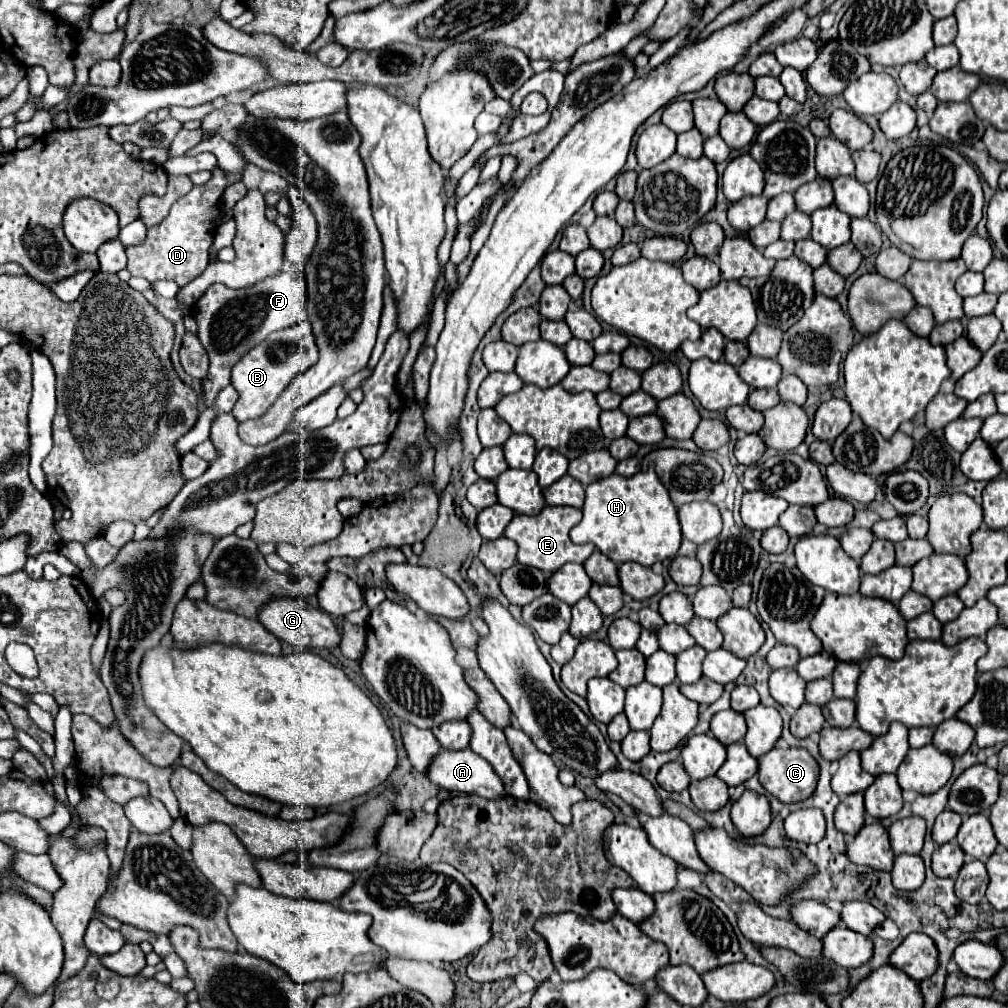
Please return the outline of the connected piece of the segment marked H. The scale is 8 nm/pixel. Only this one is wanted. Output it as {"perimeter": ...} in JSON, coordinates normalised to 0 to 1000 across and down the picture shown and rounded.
{"perimeter":[[[634,467],[628,473],[608,469],[602,475],[582,481],[578,515],[566,525],[566,537],[588,539],[612,561],[630,557],[638,563],[646,563],[652,557],[672,551],[676,541],[676,521],[672,505],[664,495],[664,487],[652,475],[650,467]]]}

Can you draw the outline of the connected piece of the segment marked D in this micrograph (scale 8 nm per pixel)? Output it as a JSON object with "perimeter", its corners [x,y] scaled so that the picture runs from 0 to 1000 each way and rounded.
{"perimeter":[[[219,166],[211,168],[209,178],[203,184],[191,186],[186,193],[176,197],[164,215],[164,219],[146,229],[146,237],[142,243],[126,245],[126,267],[134,275],[144,275],[148,281],[158,277],[170,277],[184,285],[195,273],[199,273],[207,261],[207,245],[211,241],[211,233],[215,227],[215,215],[219,213],[219,195],[225,180],[225,170]]]}

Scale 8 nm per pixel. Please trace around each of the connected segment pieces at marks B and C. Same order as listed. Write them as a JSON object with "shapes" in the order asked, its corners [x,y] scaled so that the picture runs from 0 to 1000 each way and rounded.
{"shapes":[[[[307,318],[295,320],[291,324],[279,326],[255,344],[251,344],[229,368],[229,382],[235,386],[237,396],[231,404],[231,414],[235,418],[255,416],[267,408],[267,404],[275,398],[275,394],[283,388],[283,384],[299,372],[303,366],[307,366],[311,360],[314,360],[314,342],[309,332]]],[[[767,741],[753,753],[753,775],[773,795],[789,797],[807,789],[813,773],[813,759],[799,743],[773,743]]]]}

